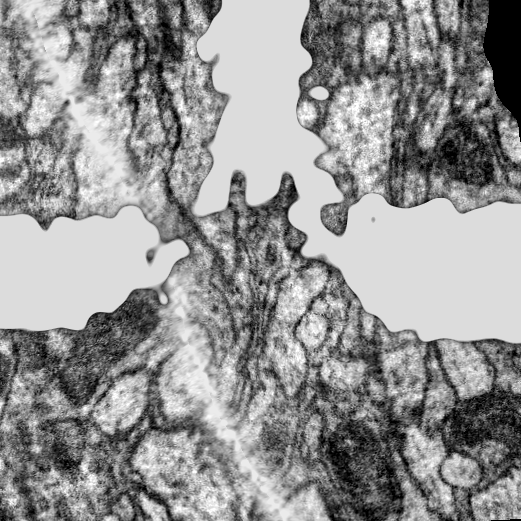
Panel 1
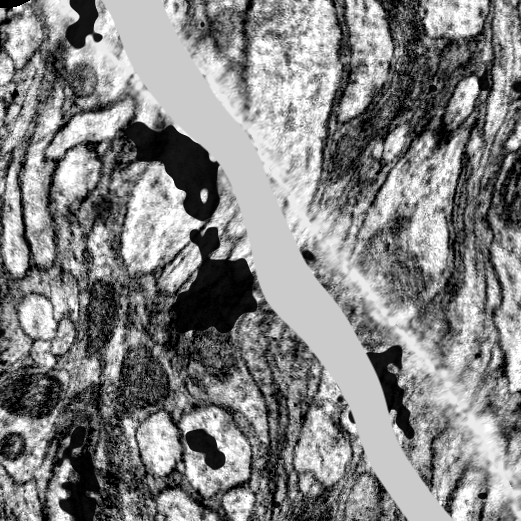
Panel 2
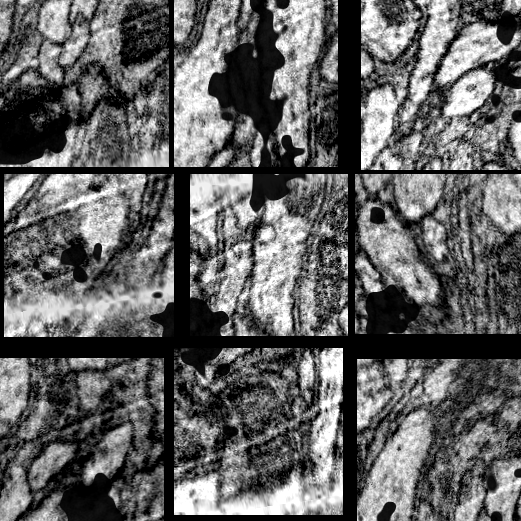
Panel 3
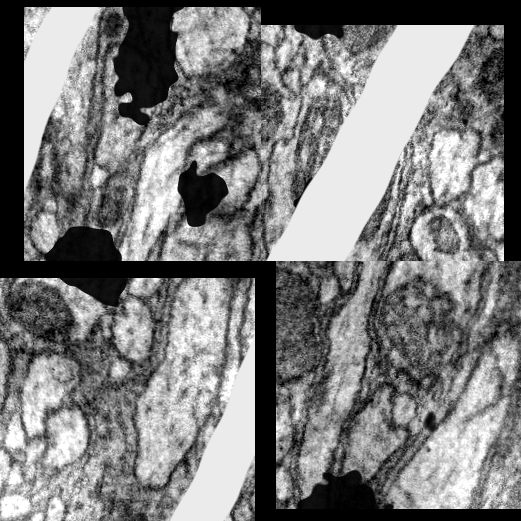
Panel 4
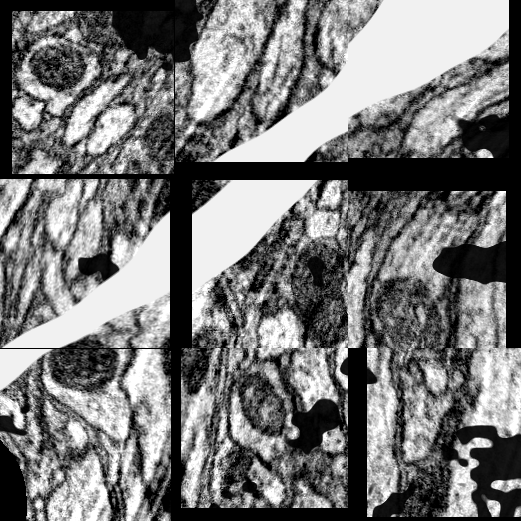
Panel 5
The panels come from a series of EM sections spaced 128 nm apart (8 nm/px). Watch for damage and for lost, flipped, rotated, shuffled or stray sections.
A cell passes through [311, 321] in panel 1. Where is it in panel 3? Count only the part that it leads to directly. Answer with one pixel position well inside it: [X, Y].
[396, 368]

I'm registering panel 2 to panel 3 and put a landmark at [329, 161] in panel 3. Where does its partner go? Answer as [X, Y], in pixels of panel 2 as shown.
[329, 203]

